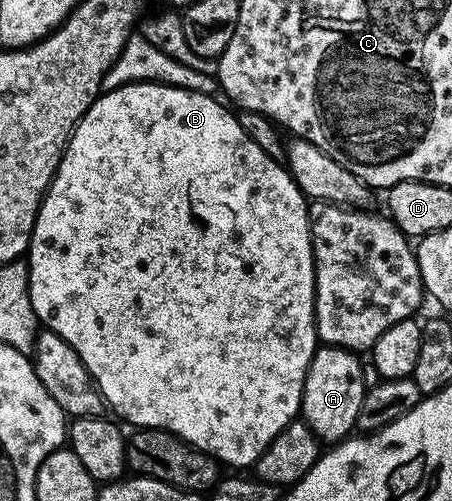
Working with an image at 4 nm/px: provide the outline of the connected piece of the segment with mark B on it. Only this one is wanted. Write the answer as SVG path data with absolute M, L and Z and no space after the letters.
M130 82L99 94L75 125L58 163L58 172L42 198L30 234L30 300L39 324L76 349L102 395L103 404L109 410L111 407L119 420L127 419L134 429L155 427L157 431L167 431L211 455L219 464L250 469L270 442L299 418L308 365L320 346L314 324L311 217L308 200L289 170L279 160L268 157L268 153L244 133L237 114L229 106L221 107L216 99L213 94L160 82Z

